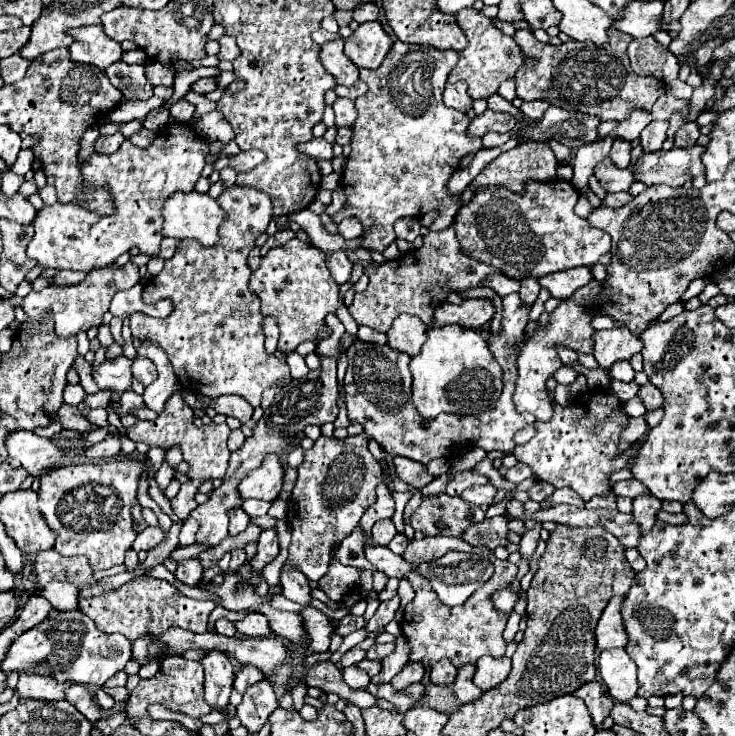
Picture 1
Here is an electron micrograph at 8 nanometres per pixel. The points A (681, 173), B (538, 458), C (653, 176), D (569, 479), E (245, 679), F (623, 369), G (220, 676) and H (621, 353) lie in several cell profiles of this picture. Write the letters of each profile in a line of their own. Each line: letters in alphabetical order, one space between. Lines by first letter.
A C
B D
E
F
G
H

